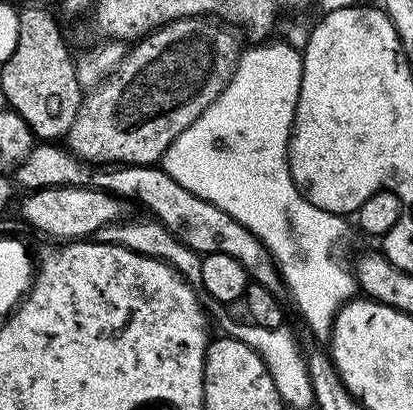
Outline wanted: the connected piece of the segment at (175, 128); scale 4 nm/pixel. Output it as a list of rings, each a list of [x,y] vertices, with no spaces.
[[[210,17],[173,19],[143,35],[109,75],[89,88],[68,136],[69,150],[95,165],[157,164],[234,76],[244,50],[238,35]]]

